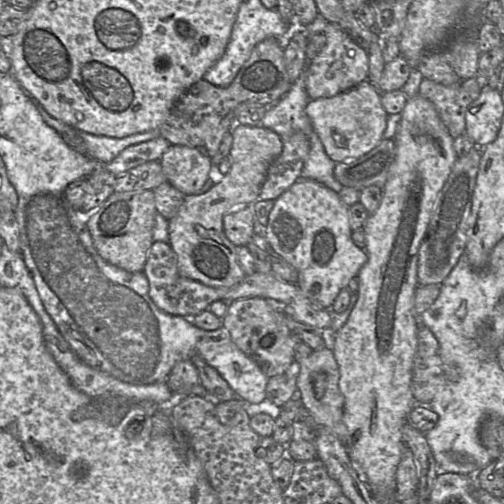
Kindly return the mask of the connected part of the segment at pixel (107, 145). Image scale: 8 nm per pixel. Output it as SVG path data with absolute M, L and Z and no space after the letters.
M158 129L136 133L124 138L114 138L80 132L84 142L85 155L103 163L109 163L125 148L155 139L160 136Z

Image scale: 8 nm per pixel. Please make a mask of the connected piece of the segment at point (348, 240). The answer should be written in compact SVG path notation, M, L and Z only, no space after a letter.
M299 177L275 200L265 227L265 239L269 246L298 270L299 277L296 284L314 307L323 309L331 307L339 292L358 275L368 260L366 252L357 247L352 240L349 206L341 200L338 192L312 179Z

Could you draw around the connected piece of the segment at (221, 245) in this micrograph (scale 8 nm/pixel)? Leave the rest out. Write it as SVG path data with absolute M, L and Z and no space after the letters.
M237 124L232 130L232 135L230 170L223 176L220 182L214 184L207 192L186 196L177 215L168 221L168 244L177 255L179 274L211 287L231 287L239 283L246 276L237 259L237 246L224 234L223 217L229 211L233 211L236 208L245 208L258 200L260 189L267 177L268 168L282 151L280 136L273 130L263 126Z

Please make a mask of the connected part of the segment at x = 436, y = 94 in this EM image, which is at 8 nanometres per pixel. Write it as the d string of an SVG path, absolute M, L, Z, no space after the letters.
M476 77L451 86L423 78L419 87L419 94L434 104L453 139L466 133L466 110L480 92Z

